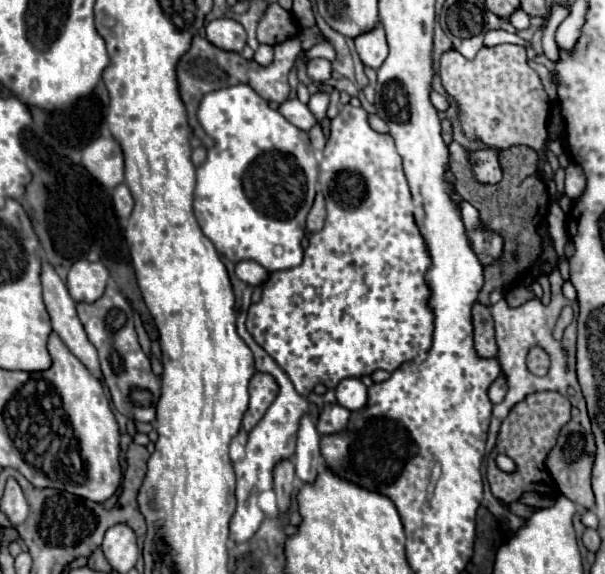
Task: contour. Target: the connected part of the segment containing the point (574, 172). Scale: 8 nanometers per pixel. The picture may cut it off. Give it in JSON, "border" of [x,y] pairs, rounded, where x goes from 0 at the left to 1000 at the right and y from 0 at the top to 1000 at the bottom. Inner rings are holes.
{"border":[[[940,286],[934,296],[934,338],[940,348],[960,345],[967,331],[967,303],[957,286]]]}

